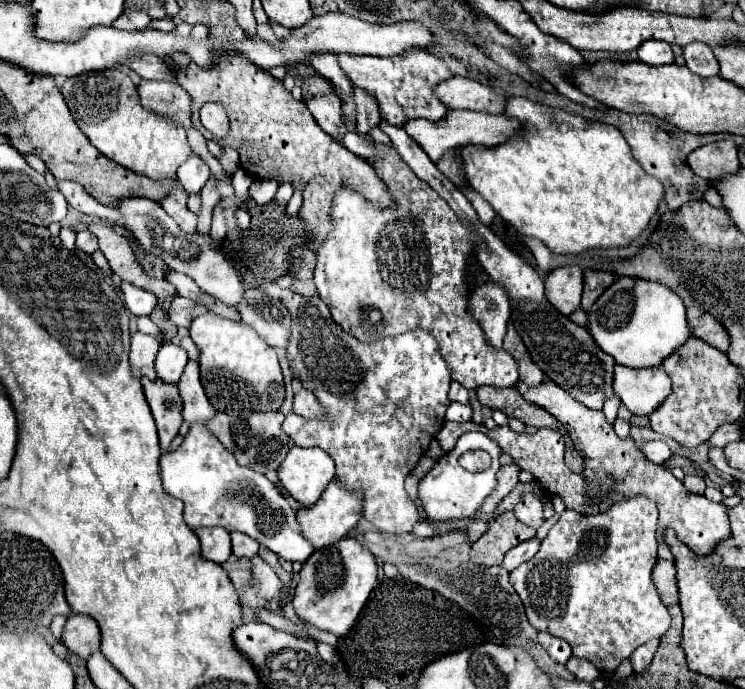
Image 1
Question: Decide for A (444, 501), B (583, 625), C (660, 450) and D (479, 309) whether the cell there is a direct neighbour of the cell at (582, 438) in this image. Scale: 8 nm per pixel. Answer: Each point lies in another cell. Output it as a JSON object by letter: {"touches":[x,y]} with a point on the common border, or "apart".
{"A":{"touches":[481,432]},"B":{"touches":[619,501]},"C":{"touches":[648,458]},"D":{"touches":[505,333]}}

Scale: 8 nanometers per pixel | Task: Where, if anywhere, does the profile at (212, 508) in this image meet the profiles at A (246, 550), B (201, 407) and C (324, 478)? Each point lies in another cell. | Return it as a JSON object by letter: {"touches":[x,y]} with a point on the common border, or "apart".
{"A":{"touches":[246,535]},"B":{"touches":[198,425]},"C":{"touches":[283,490]}}

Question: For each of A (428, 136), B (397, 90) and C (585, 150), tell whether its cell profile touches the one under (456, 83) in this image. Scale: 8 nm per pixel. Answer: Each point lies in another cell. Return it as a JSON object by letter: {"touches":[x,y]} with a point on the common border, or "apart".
{"A":{"touches":[478,111]},"B":{"touches":[438,96]},"C":{"touches":[505,104]}}

